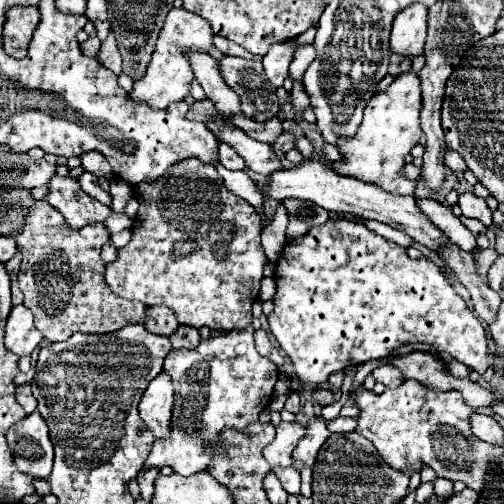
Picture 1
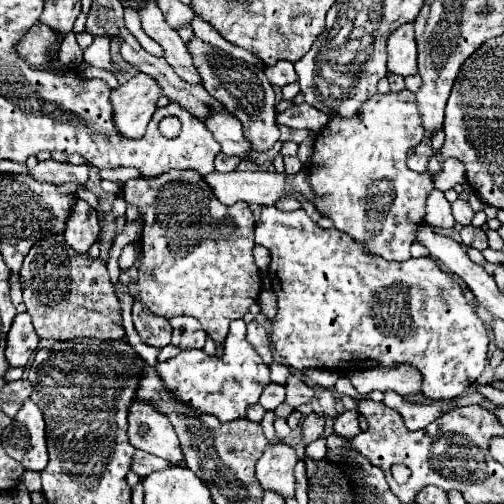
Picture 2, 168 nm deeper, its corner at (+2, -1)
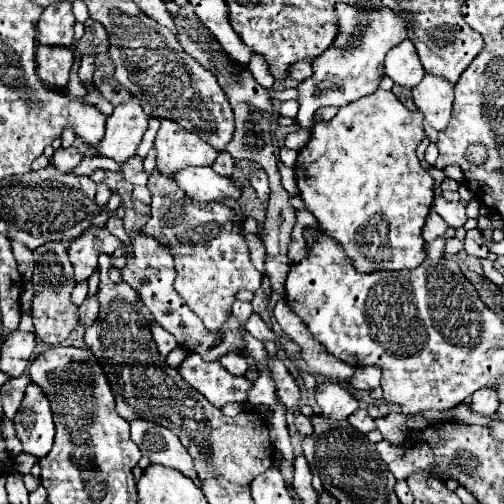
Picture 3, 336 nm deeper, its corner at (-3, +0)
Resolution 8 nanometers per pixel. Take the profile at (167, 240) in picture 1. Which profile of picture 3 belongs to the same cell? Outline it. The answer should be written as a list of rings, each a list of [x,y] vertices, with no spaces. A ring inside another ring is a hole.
[[[155,171],[147,181],[153,193],[151,219],[143,225],[143,233],[157,239],[169,249],[175,261],[175,291],[185,299],[189,309],[205,323],[209,331],[221,331],[231,317],[231,305],[239,291],[257,291],[261,273],[251,265],[249,249],[243,237],[243,217],[223,203],[201,203],[183,193],[171,179]]]

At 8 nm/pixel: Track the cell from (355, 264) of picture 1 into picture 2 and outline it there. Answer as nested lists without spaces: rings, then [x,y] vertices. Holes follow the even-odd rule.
[[[264,206],[256,222],[256,244],[270,250],[272,290],[278,296],[278,318],[272,324],[272,344],[276,352],[296,370],[360,370],[366,366],[410,364],[422,374],[424,398],[452,400],[460,396],[486,366],[488,330],[476,310],[466,302],[462,286],[444,272],[432,258],[410,258],[408,262],[386,262],[370,256],[362,244],[344,232],[322,230],[304,210],[280,212]]]

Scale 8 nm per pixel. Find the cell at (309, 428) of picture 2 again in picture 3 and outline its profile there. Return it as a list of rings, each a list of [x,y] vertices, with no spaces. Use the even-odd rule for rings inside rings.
[[[339,383],[319,385],[315,391],[315,399],[317,405],[321,405],[321,417],[329,421],[343,421],[359,407],[351,393]]]

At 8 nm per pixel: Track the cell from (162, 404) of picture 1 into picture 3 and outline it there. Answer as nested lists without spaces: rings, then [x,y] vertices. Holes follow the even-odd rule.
[[[135,419],[131,421],[131,439],[139,445],[141,453],[151,459],[151,463],[183,471],[183,475],[201,485],[187,449],[181,445],[179,437],[173,431],[147,419]]]

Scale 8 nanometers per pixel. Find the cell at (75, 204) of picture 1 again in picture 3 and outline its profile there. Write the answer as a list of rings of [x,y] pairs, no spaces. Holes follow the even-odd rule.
[[[91,227],[81,237],[71,241],[69,259],[75,269],[75,281],[89,279],[97,269],[97,257],[101,253],[111,253],[119,247],[119,239],[101,227]]]

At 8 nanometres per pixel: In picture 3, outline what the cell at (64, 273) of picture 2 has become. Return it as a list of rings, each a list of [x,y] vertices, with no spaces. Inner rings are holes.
[[[53,241],[51,245],[43,245],[35,249],[35,271],[33,271],[33,323],[35,323],[35,333],[39,339],[51,345],[59,345],[69,337],[69,333],[79,325],[79,313],[77,305],[71,301],[71,291],[75,287],[75,277],[73,277],[73,265],[67,255],[67,247],[61,241]]]

